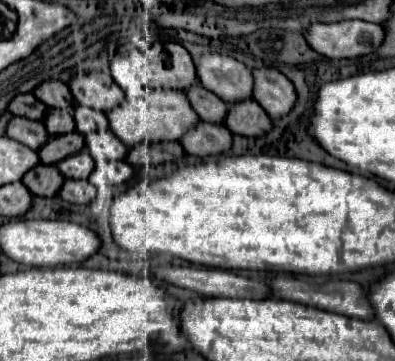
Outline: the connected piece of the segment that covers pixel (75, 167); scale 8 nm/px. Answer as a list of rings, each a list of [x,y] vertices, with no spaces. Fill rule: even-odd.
[[[81,151],[81,153],[75,153],[75,155],[59,161],[57,169],[59,169],[59,173],[63,173],[63,177],[87,179],[89,173],[93,171],[93,159],[87,151]]]

